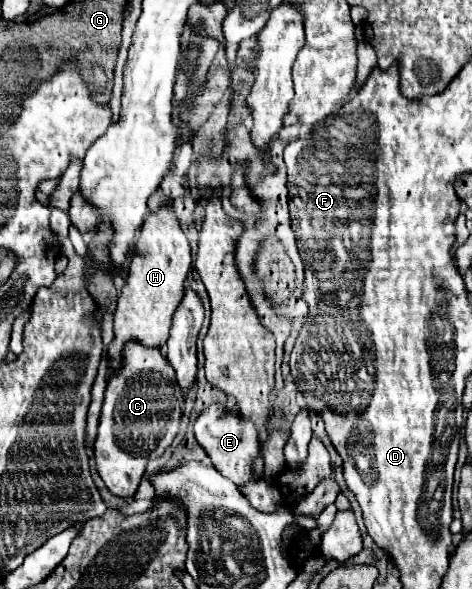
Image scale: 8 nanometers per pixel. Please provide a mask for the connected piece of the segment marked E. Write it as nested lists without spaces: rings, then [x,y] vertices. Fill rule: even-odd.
[[[210,404],[202,410],[194,424],[196,442],[206,450],[212,466],[226,478],[230,478],[236,486],[244,486],[252,482],[254,476],[254,460],[260,454],[260,440],[256,426],[252,422],[242,422],[238,412],[228,410],[224,404]]]

